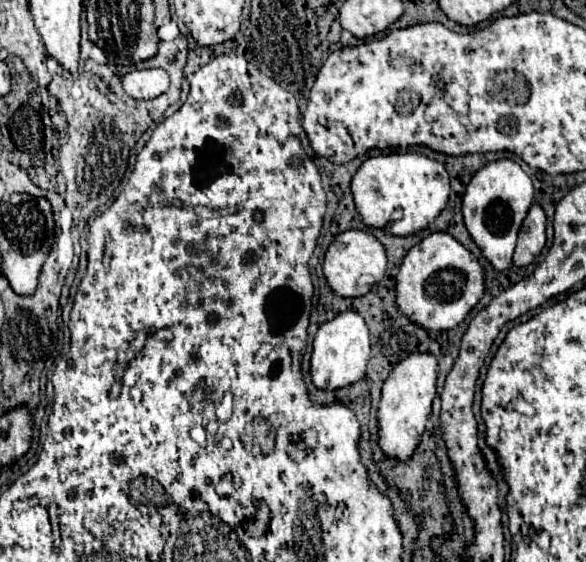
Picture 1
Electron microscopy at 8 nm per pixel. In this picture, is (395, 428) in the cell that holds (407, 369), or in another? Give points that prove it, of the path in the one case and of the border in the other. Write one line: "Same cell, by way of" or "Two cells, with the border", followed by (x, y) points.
Same cell, by way of (398, 417)

